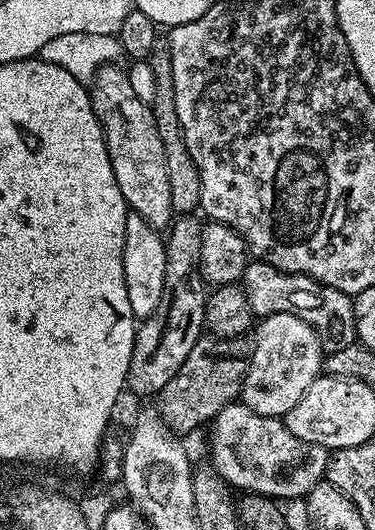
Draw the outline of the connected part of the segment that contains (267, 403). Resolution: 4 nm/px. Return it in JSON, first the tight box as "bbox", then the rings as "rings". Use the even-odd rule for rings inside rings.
{"bbox":[241,313,323,418],"rings":[[[281,313],[261,318],[252,333],[250,366],[242,384],[241,404],[260,415],[285,418],[286,413],[300,403],[300,395],[304,395],[323,372],[321,340],[318,330],[304,323],[304,319],[296,319],[296,315]]]}

